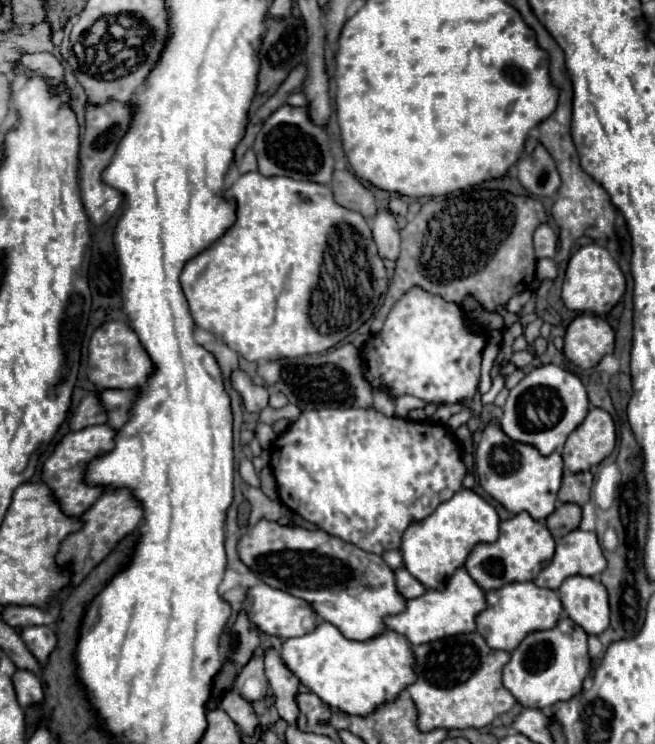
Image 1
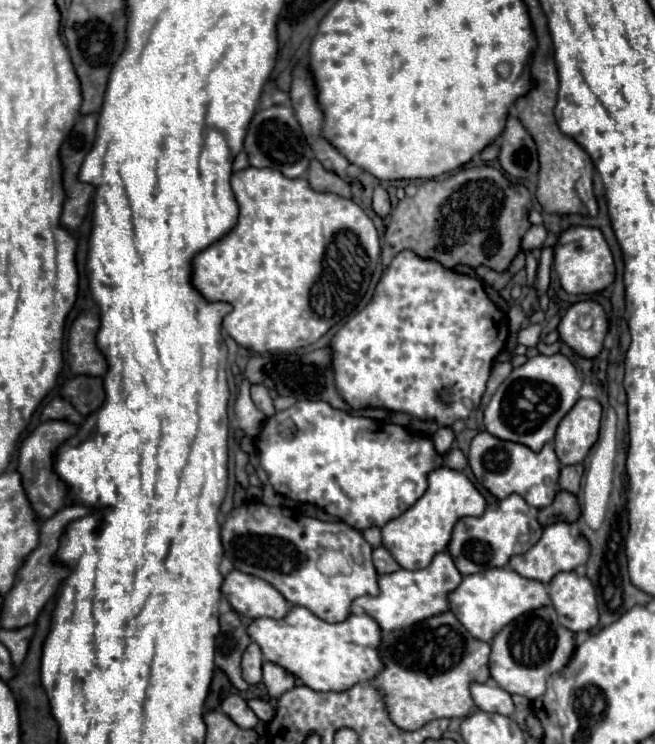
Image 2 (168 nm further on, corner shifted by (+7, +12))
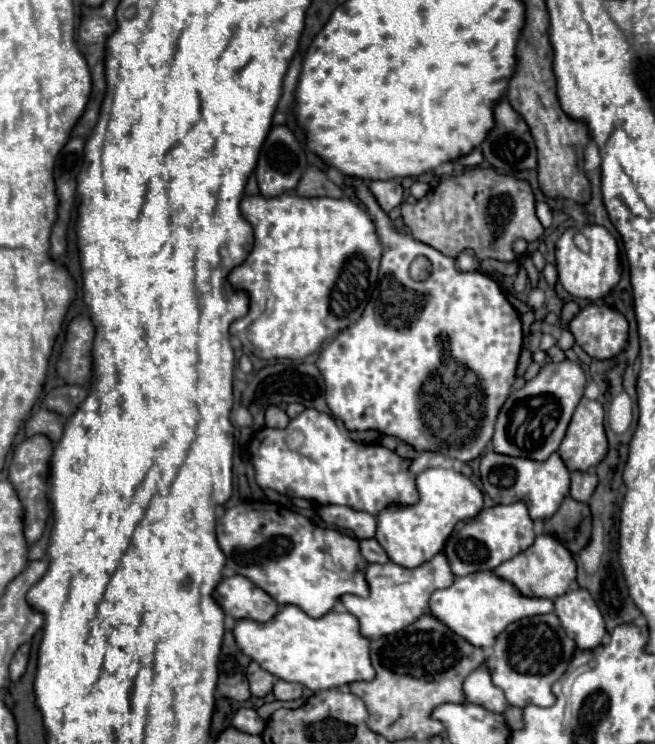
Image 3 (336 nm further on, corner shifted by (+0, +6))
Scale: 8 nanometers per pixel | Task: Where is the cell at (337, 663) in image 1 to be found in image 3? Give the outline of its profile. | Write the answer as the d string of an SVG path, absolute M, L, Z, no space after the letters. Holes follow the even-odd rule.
M283 606L269 622L237 620L233 628L235 640L243 654L253 658L277 678L299 682L319 692L349 686L353 682L375 678L369 658L369 640L359 632L359 620L345 610L333 610L323 618L311 618L299 606Z

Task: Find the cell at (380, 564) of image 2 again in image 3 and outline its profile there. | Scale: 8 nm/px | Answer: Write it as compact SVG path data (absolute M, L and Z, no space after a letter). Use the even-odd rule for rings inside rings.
M361 540L361 554L367 562L371 564L387 564L389 556L387 552L381 548L381 544L377 540Z

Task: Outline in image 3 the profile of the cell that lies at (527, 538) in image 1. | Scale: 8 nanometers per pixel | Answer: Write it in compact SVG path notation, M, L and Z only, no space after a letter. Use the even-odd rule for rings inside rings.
M515 502L509 506L493 506L489 510L479 512L471 520L463 520L455 526L453 534L447 540L447 558L455 576L467 576L483 570L495 570L505 560L525 552L535 542L533 520L529 518L527 506L523 502Z

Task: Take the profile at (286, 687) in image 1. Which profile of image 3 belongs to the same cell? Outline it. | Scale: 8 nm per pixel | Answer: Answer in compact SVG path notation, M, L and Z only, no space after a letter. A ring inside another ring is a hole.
M277 680L273 686L273 694L277 700L299 700L303 696L303 686L297 682Z

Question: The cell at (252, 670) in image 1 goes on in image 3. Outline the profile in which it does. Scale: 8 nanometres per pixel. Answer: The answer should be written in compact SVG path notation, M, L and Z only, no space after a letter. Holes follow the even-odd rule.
M251 662L247 666L247 680L251 686L251 694L257 698L263 698L275 684L275 676L269 674L267 670L263 670L257 662Z

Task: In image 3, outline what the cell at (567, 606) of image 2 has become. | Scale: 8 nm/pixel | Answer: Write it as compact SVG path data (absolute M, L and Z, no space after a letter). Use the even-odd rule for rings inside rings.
M575 588L559 596L555 600L555 614L579 648L591 650L601 644L605 636L605 622L589 590Z

